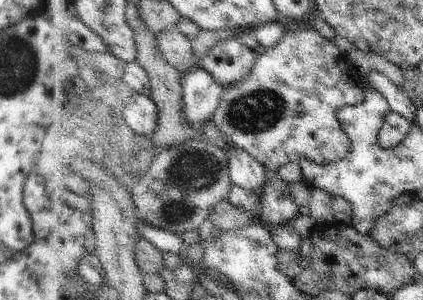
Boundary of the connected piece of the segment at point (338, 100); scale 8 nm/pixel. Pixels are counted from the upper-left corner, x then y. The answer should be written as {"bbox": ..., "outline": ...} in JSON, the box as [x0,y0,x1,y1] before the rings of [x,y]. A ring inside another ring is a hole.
{"bbox":[214,27,368,173],"outline":[[[303,27],[300,31],[289,33],[279,46],[265,51],[247,79],[225,89],[222,105],[214,120],[224,134],[246,148],[272,173],[295,160],[301,163],[311,159],[327,164],[345,158],[353,142],[339,120],[339,112],[347,104],[361,104],[367,99],[368,92],[363,88],[360,74],[349,54],[341,52],[334,39],[321,36],[315,28]]]}

